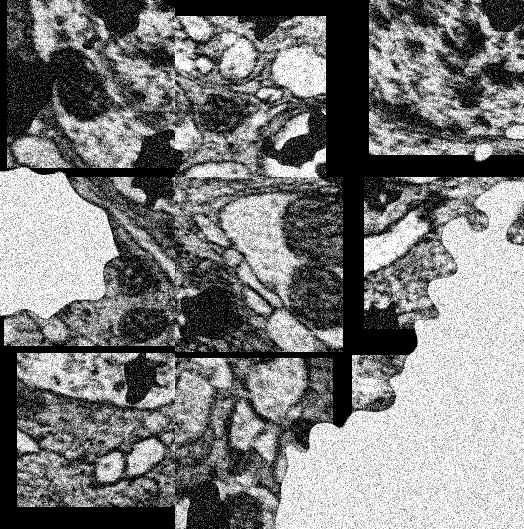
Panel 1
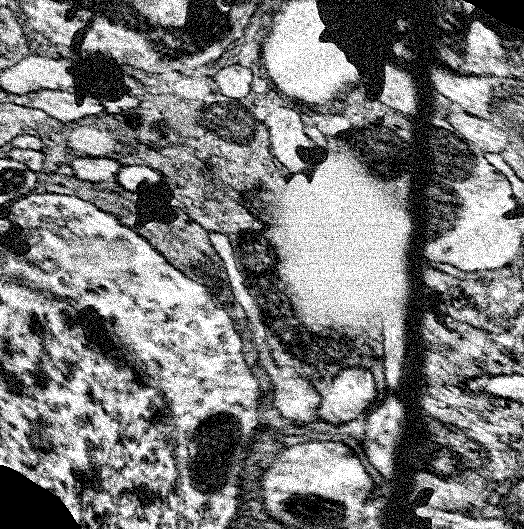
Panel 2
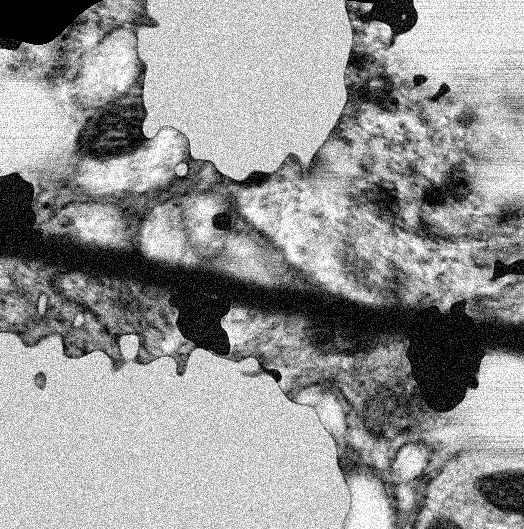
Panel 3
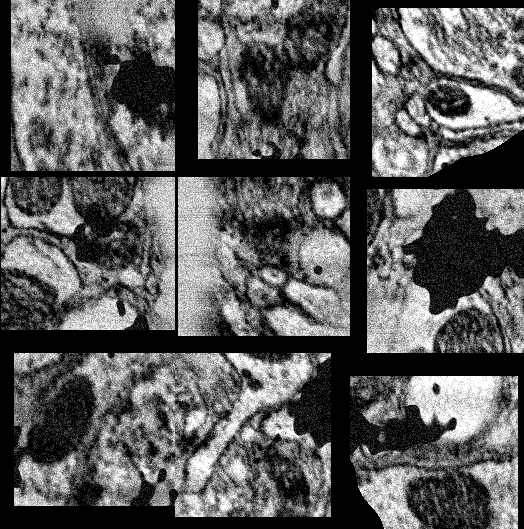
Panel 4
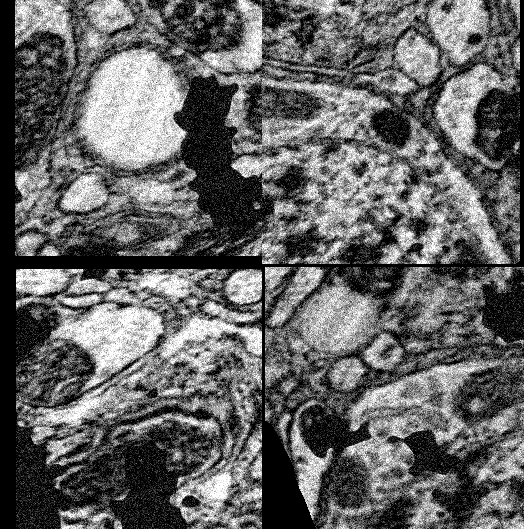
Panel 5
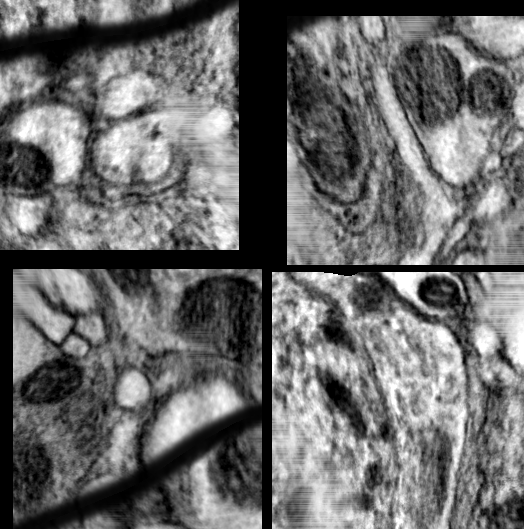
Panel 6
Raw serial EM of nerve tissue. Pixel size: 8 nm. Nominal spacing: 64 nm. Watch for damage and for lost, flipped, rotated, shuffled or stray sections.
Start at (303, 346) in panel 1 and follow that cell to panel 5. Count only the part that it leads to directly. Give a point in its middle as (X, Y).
(43, 279)

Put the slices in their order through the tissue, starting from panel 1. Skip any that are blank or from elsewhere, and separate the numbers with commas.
1, 2, 4, 3, 6, 5

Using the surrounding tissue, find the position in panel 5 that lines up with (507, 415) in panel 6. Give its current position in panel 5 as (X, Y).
(432, 321)

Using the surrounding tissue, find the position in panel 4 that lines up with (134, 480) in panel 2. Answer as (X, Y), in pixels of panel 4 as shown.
(154, 463)

